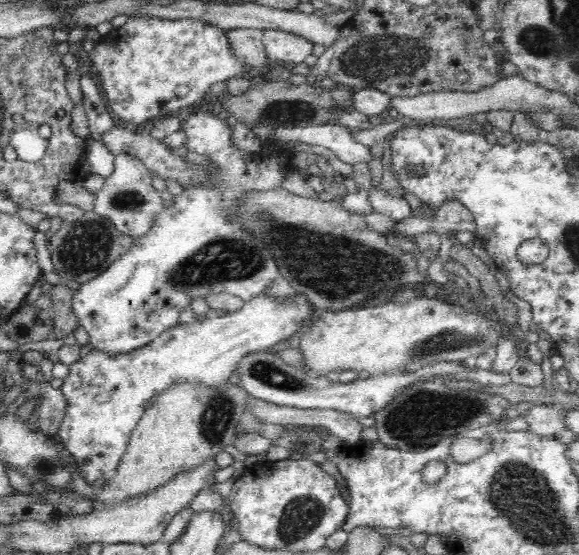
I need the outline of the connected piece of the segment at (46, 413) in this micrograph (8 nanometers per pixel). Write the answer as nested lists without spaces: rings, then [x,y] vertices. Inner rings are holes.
[[[49,383],[41,385],[38,396],[42,396],[38,415],[39,427],[50,436],[56,435],[66,417],[69,403],[64,397],[63,391],[59,388],[53,389]]]

